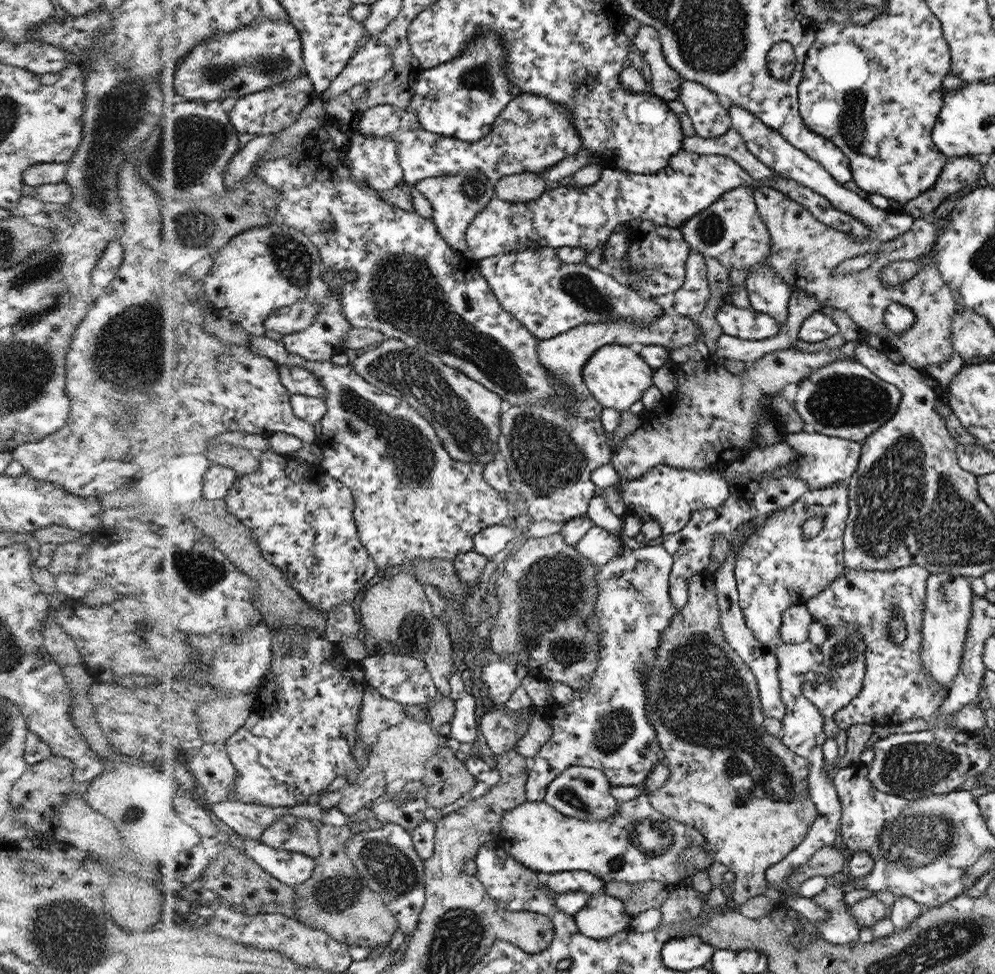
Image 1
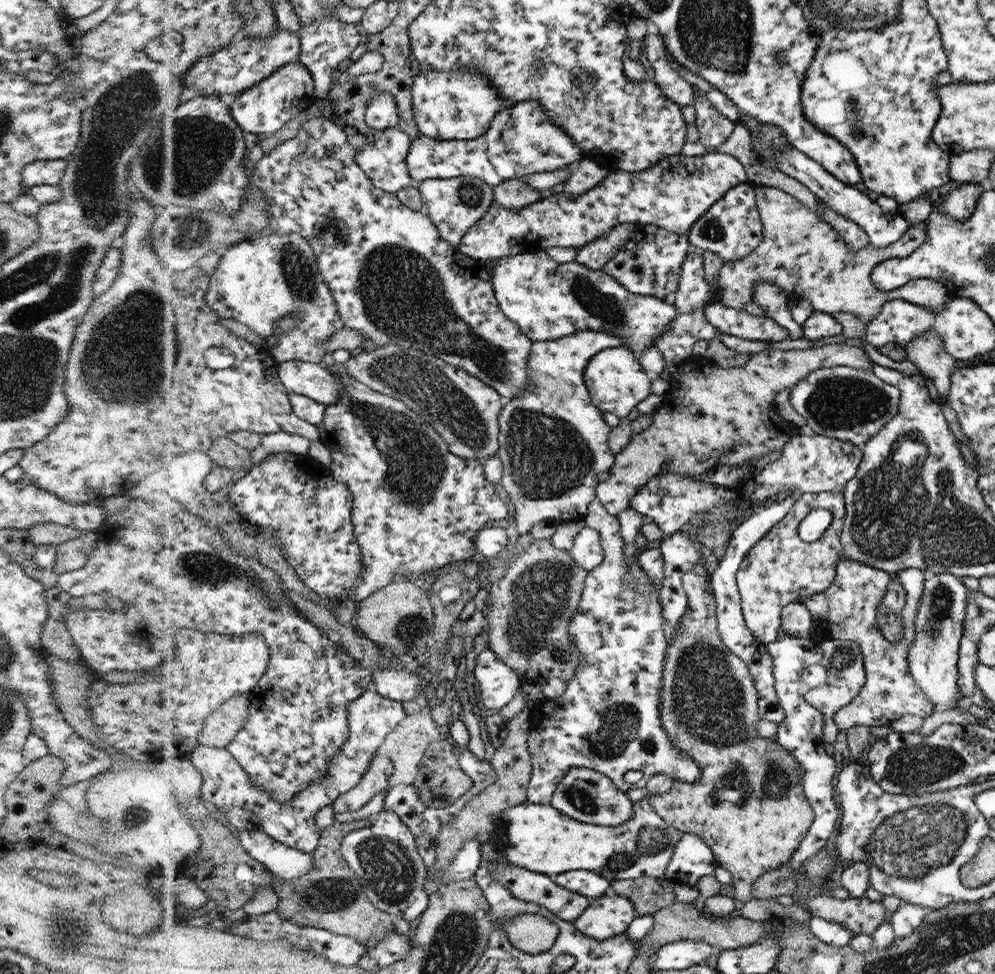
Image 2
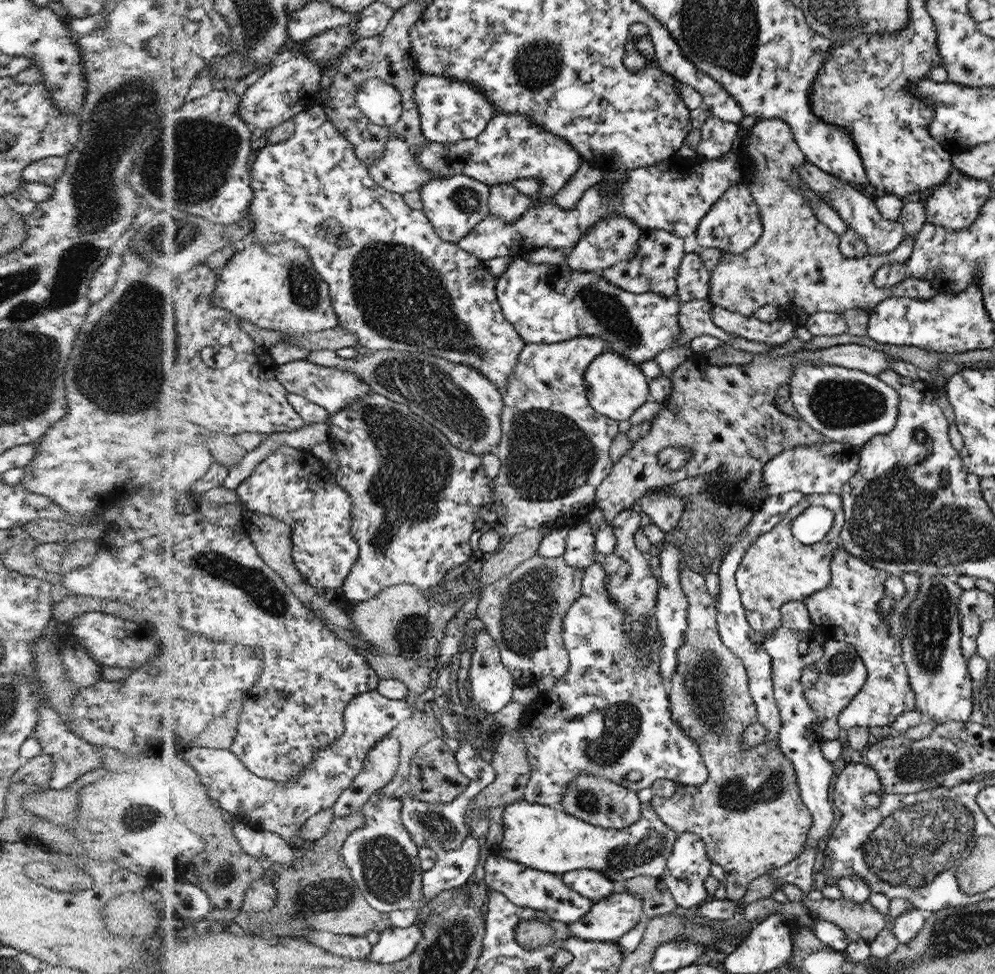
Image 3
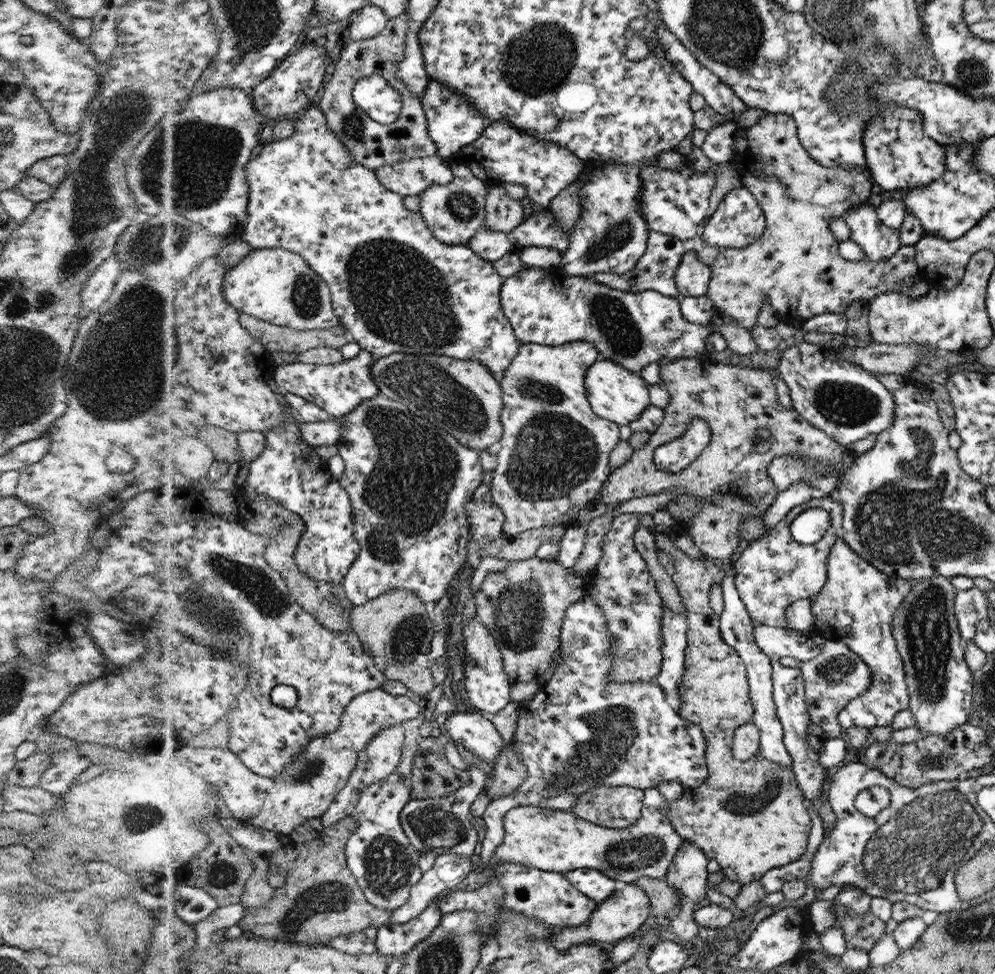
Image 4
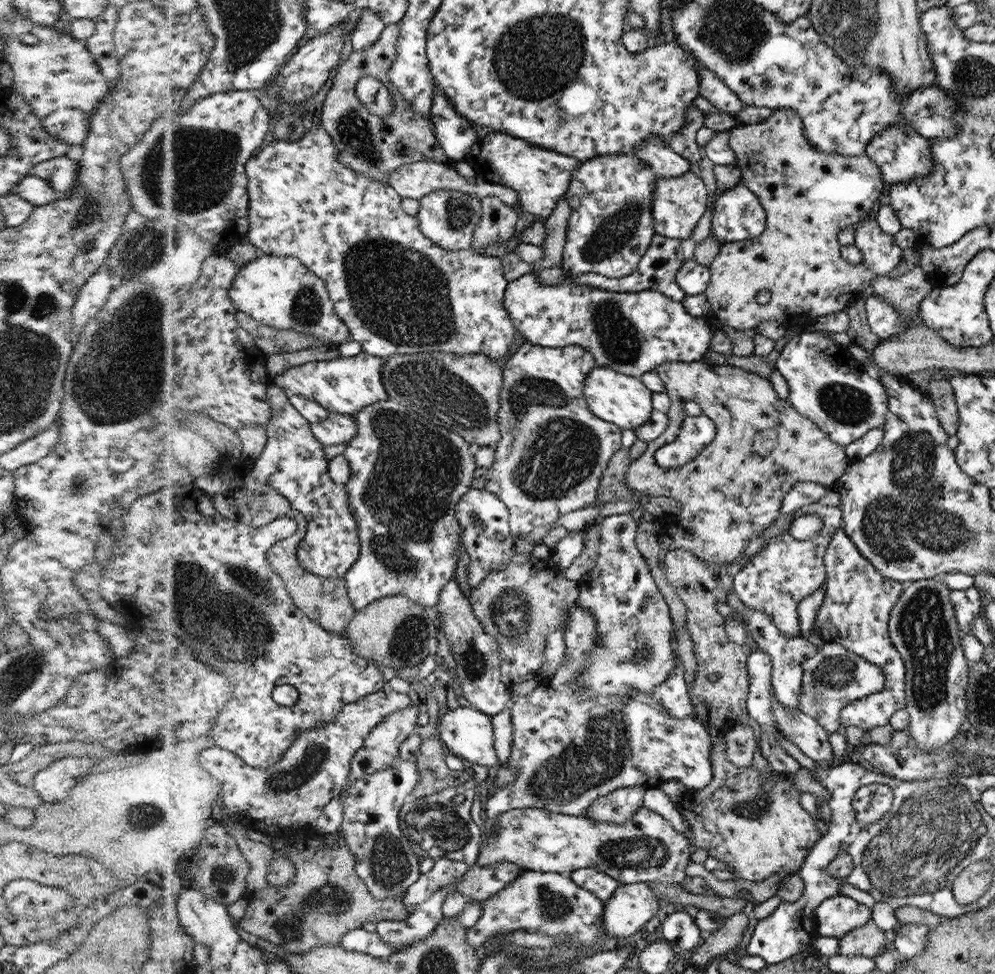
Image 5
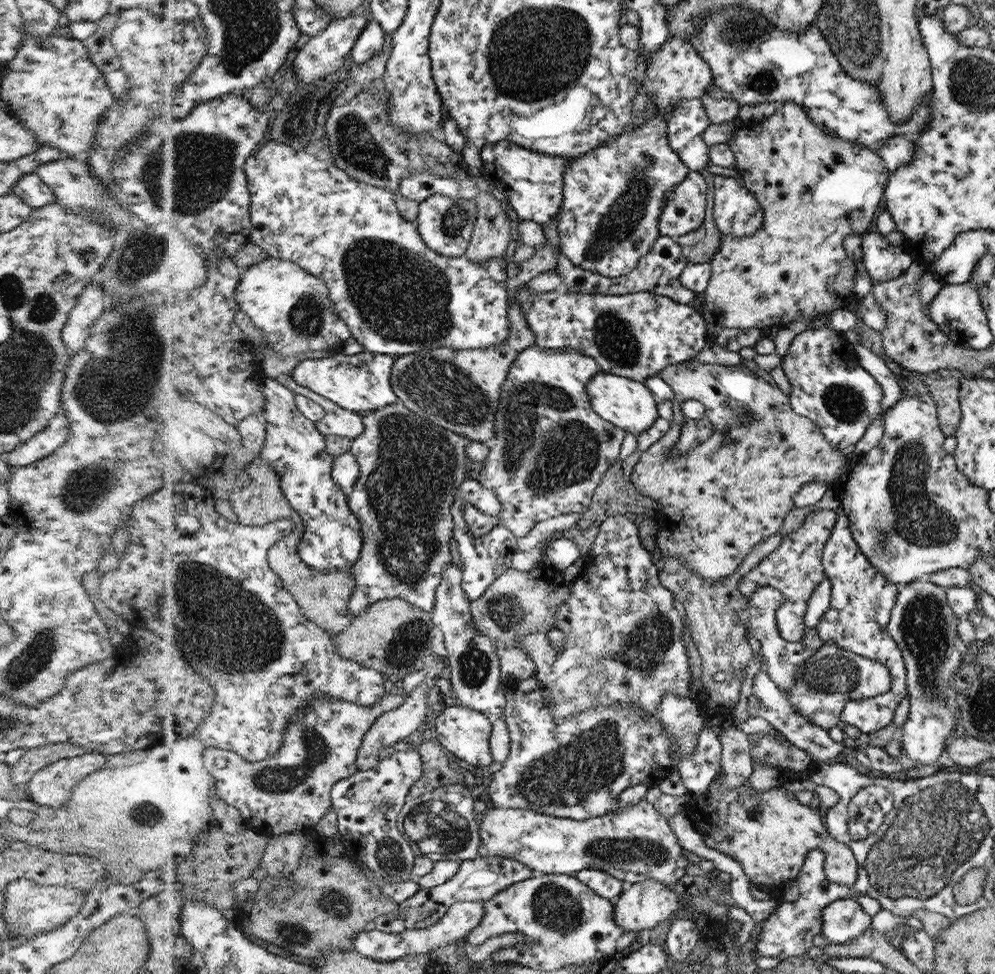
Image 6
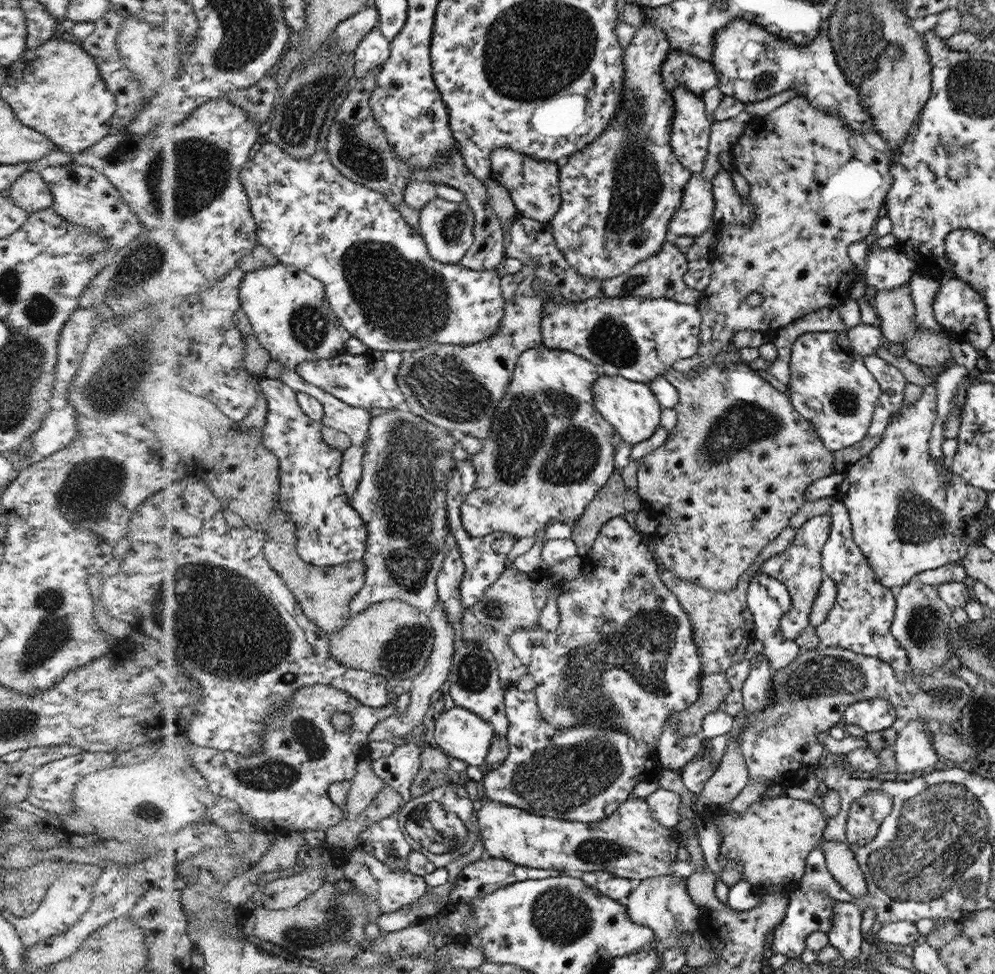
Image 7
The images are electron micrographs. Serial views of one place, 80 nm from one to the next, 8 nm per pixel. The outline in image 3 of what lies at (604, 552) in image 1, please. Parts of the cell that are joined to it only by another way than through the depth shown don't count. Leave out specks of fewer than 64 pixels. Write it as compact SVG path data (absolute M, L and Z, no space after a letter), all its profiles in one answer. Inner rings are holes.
M584 520L575 526L571 526L566 537L566 550L562 558L570 566L585 570L594 563L595 549L595 532Z

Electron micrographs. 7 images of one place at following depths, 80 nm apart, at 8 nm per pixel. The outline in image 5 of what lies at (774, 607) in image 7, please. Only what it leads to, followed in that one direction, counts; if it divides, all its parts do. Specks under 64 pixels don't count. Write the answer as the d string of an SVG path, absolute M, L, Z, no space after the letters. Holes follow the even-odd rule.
M761 610L750 611L747 626L750 629L750 634L756 640L757 648L770 657L772 663L771 683L774 697L778 699L780 704L789 710L799 709L800 689L802 689L801 680L803 677L802 663L819 651L819 647L809 643L807 640L787 639L774 626L767 614Z

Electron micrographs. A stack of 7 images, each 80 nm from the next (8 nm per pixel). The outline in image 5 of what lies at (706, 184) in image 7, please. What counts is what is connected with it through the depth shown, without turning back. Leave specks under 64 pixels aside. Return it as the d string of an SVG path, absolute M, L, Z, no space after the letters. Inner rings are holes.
M692 171L678 178L661 178L655 182L653 200L655 232L668 238L689 239L706 207L706 185Z

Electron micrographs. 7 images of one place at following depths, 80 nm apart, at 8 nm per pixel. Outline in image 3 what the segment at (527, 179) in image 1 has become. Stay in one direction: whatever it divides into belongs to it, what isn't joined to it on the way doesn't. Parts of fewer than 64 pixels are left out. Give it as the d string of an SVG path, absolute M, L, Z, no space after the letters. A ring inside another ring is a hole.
M512 182L491 187L490 216L497 216L506 223L517 221L531 207L530 198L522 194Z

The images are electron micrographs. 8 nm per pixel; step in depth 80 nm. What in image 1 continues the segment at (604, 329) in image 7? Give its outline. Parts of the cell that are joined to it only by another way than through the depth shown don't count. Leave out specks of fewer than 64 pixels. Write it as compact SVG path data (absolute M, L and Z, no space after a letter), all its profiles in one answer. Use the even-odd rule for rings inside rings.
M552 247L497 254L480 260L479 266L503 309L519 319L540 341L583 324L634 321L642 326L664 316L654 299L640 298L637 291L604 270L586 263L565 263Z

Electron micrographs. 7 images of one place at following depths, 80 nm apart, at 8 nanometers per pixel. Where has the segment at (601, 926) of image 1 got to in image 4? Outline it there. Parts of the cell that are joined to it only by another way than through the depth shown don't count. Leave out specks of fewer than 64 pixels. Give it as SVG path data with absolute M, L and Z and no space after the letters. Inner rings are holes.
M628 883L624 890L615 890L607 901L599 903L599 908L592 914L590 922L586 922L584 926L576 926L576 928L564 928L550 937L550 944L555 945L560 951L566 951L572 944L588 943L589 941L607 943L621 941L638 933L650 916L651 910L651 900L648 899L648 895L639 886Z

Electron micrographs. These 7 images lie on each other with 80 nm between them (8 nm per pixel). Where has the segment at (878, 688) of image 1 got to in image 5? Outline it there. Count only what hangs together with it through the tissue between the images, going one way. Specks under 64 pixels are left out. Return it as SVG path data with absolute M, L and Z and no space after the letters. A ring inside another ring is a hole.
M841 526L833 538L833 550L827 553L827 585L815 624L826 643L838 643L849 651L879 666L885 674L885 689L878 694L848 704L839 714L843 727L859 726L866 732L889 724L890 717L906 704L905 664L890 635L891 610L901 597L904 584L885 576L862 552Z

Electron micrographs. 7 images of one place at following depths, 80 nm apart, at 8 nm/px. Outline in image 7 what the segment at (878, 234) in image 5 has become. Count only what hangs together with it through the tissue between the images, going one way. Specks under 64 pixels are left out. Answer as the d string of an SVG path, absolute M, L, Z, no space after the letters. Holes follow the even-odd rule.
M874 236L869 239L866 266L862 271L865 274L867 284L879 291L882 289L893 289L908 283L916 268L913 260L894 246L887 249L880 248L876 241L877 238Z

